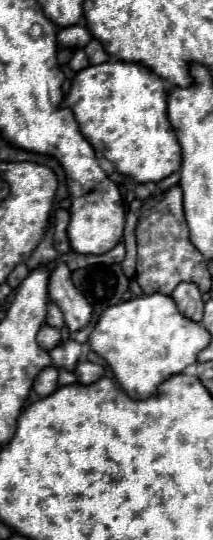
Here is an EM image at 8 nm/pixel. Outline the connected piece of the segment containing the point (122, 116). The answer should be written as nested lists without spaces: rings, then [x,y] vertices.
[[[136,62],[88,66],[76,74],[64,106],[74,112],[80,132],[92,148],[114,162],[120,174],[146,184],[180,170],[180,144],[166,118],[166,82],[154,72],[150,74],[150,68]]]

